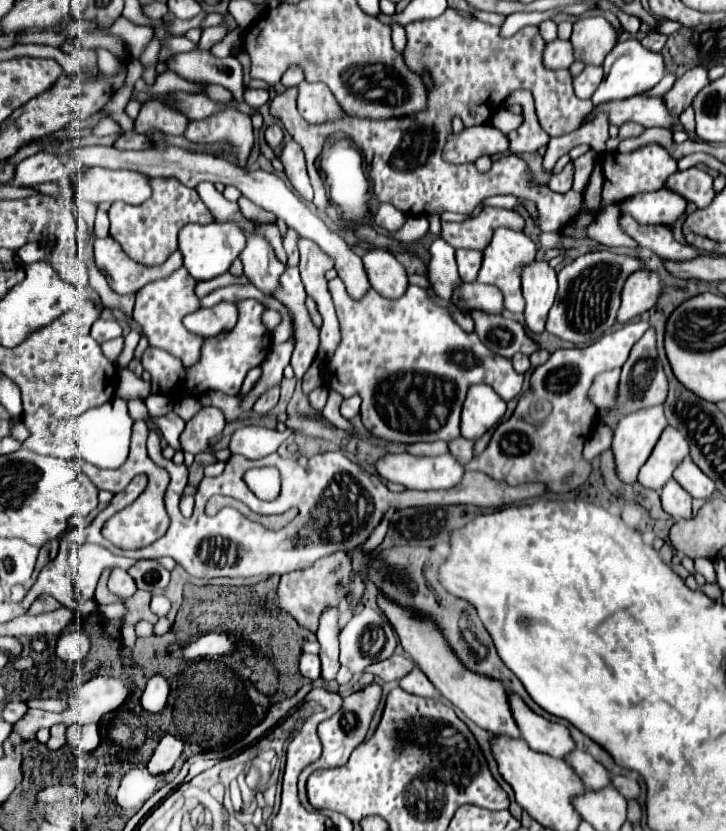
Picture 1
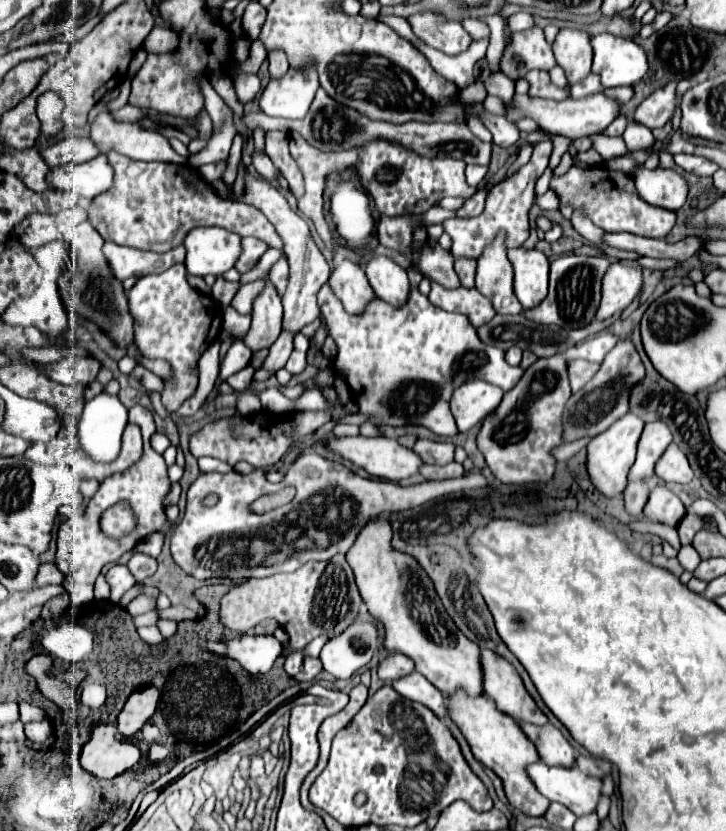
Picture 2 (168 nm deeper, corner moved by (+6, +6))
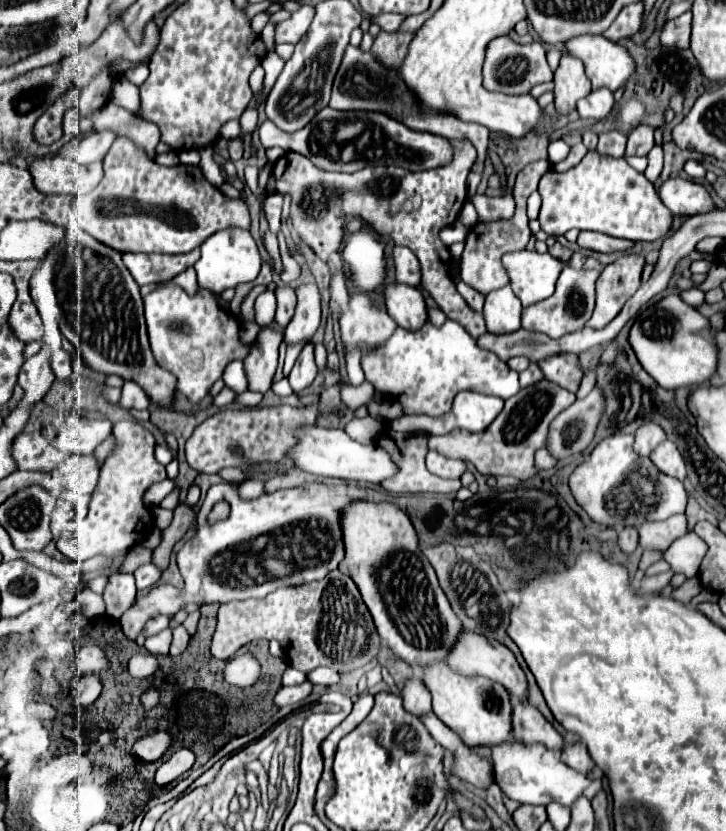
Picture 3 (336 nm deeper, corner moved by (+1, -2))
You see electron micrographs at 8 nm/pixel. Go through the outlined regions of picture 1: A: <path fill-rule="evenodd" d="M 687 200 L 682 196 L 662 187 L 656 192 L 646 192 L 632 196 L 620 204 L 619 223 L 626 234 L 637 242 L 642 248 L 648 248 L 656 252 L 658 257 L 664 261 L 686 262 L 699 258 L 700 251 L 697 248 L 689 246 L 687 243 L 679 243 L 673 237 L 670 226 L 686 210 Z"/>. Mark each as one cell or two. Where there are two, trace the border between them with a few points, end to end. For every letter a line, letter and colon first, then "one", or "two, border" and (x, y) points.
A: two, border (621, 215), (627, 214), (641, 224), (664, 224), (669, 227)

